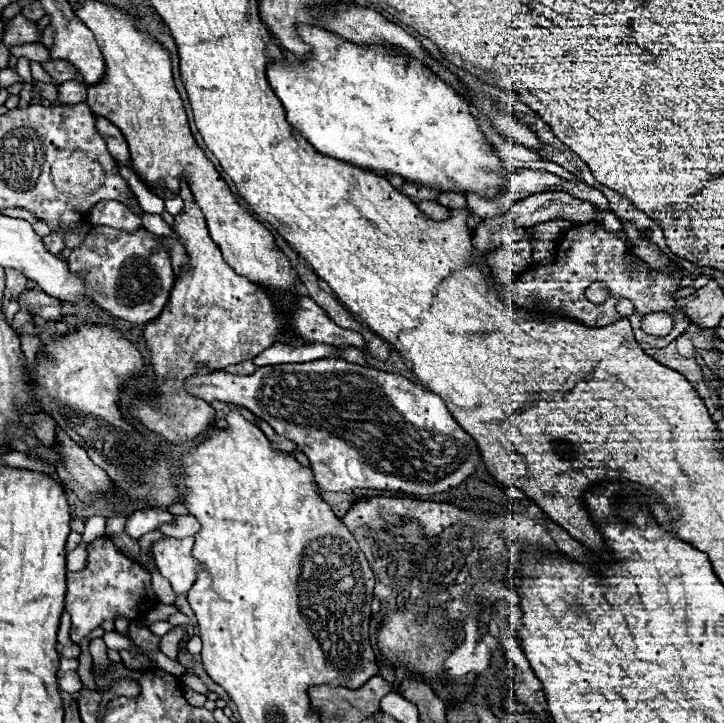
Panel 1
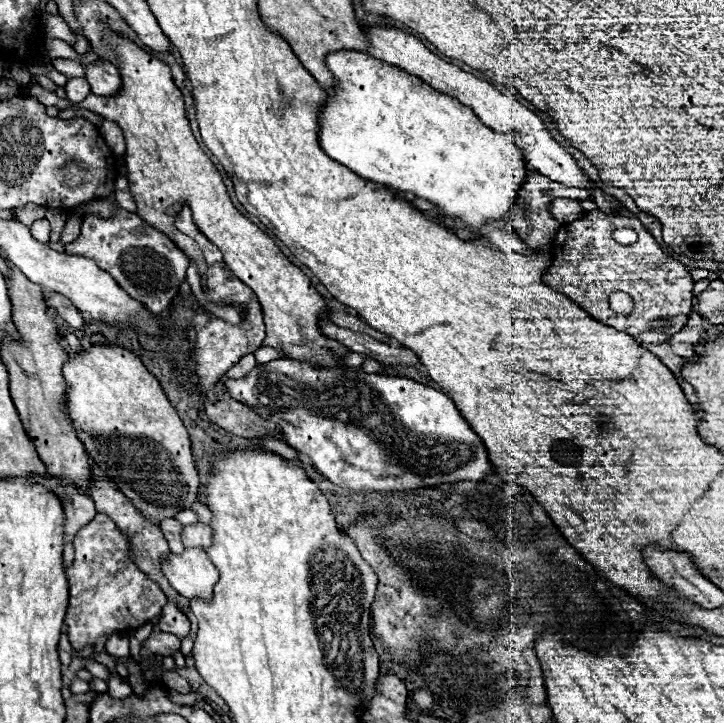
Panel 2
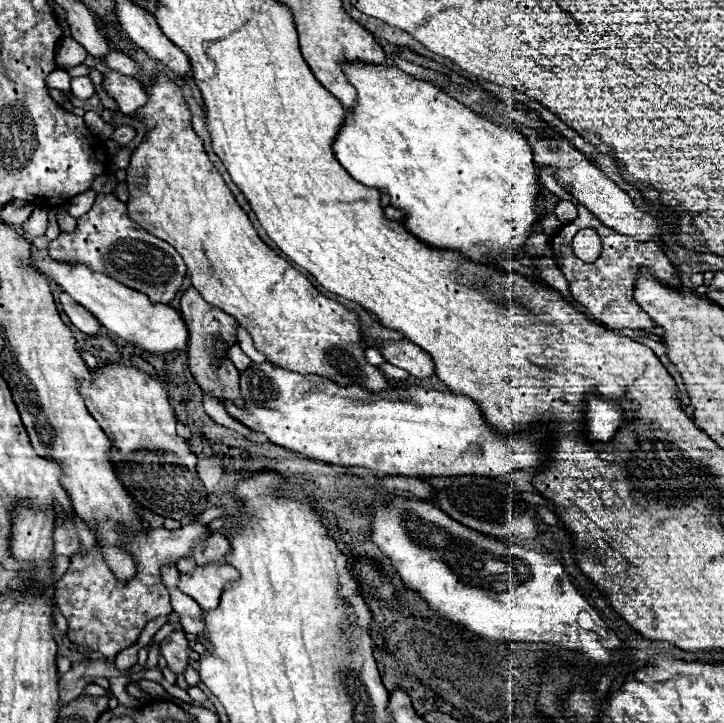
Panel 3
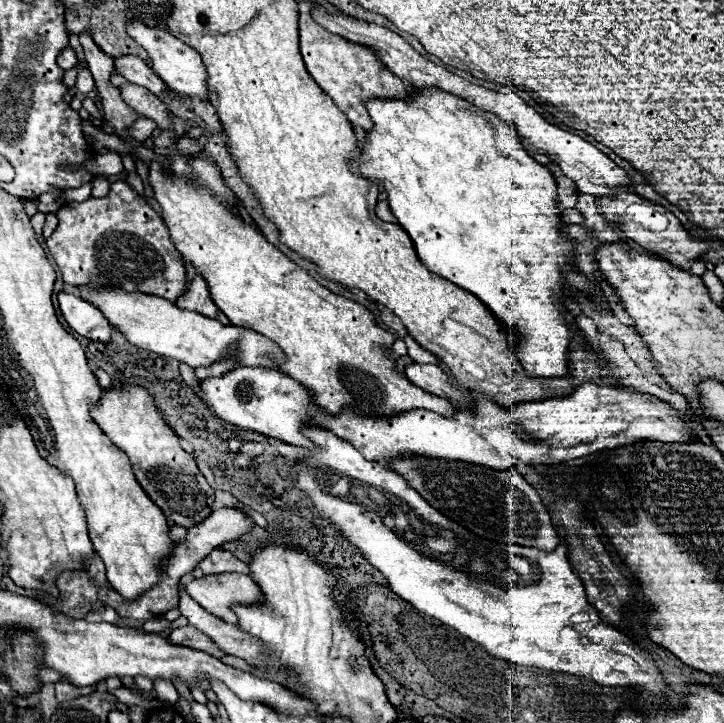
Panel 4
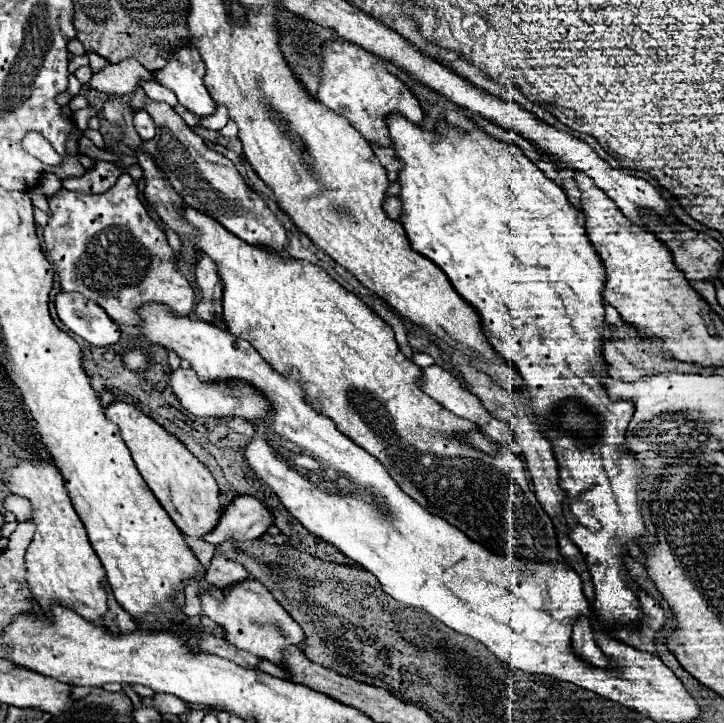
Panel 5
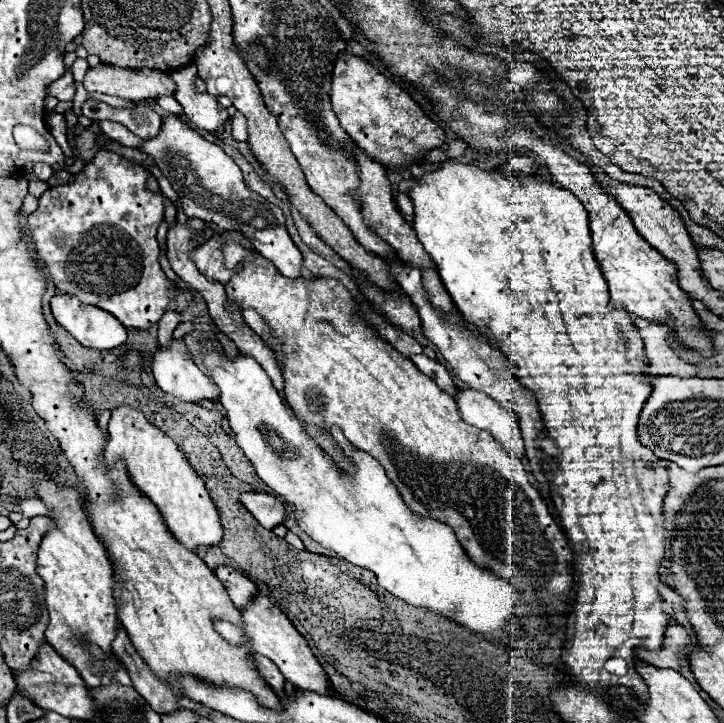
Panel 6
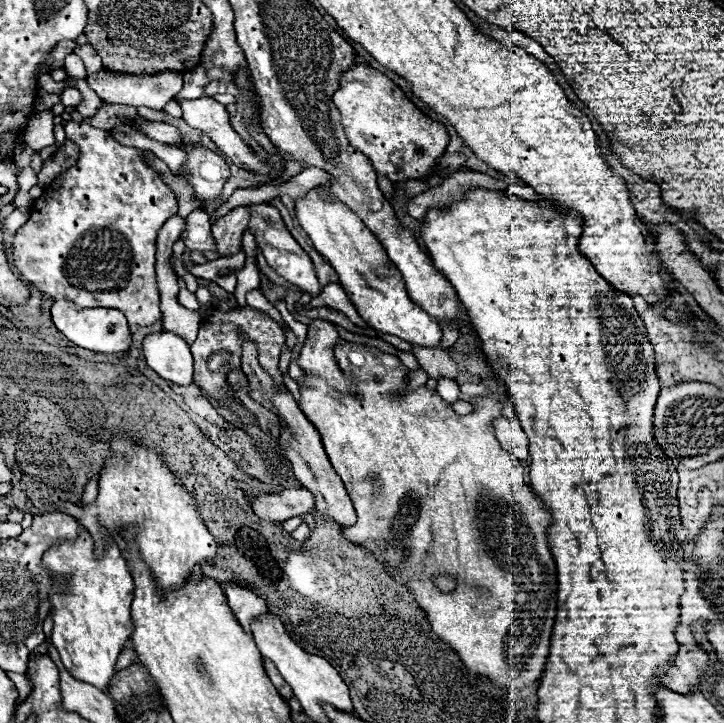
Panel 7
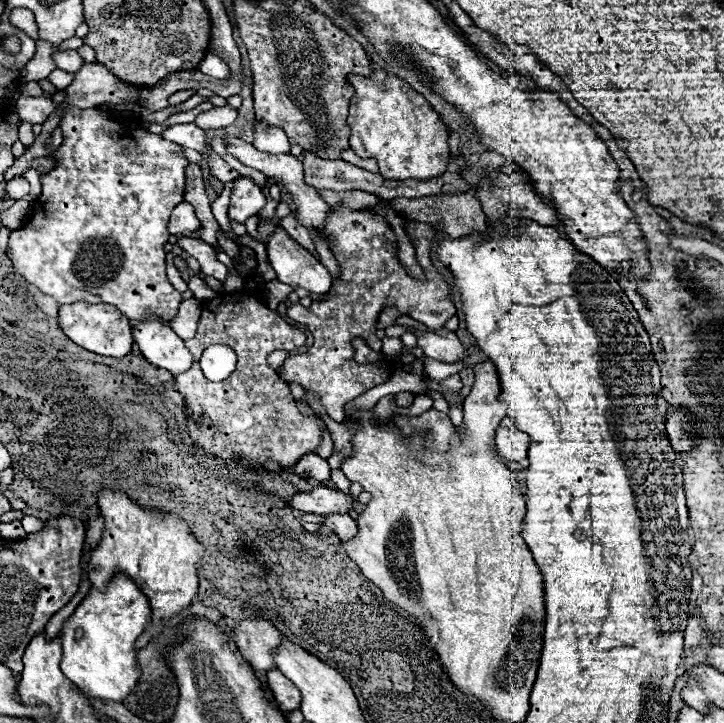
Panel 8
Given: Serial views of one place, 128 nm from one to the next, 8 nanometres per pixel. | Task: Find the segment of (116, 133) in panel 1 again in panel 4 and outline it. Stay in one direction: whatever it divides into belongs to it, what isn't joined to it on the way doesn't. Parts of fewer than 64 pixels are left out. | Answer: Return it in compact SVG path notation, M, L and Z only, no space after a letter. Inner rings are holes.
M138 118L136 122L132 122L130 126L130 136L138 142L144 142L150 138L150 134L156 130L156 122L148 120L148 118Z

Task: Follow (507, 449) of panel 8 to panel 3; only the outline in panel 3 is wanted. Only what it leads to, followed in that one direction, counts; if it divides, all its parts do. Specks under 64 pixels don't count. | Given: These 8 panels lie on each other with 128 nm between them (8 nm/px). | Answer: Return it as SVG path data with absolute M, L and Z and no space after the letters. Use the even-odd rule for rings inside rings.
M382 340L380 352L386 358L386 362L406 370L416 378L428 378L434 372L434 364L428 358L428 354L408 340L400 340L400 342Z

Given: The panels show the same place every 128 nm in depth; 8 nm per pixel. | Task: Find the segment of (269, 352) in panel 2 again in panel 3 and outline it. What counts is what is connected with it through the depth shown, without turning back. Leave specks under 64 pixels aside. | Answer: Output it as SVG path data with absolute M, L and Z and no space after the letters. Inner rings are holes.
M238 326L238 330L236 330L236 338L238 338L240 348L244 350L244 354L248 354L248 356L252 358L252 362L260 364L260 362L266 362L266 360L268 360L264 354L260 354L260 352L252 346L252 338L250 338L250 334L248 334L242 326Z

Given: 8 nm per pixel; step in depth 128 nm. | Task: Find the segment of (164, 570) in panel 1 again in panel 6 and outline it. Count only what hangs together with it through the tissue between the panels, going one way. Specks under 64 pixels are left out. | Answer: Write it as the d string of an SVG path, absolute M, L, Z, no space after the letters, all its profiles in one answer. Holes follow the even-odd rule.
M258 592L256 598L244 610L240 610L240 616L242 616L240 626L234 626L224 620L216 620L216 626L214 626L216 632L224 640L228 640L236 646L250 642L252 652L270 658L280 668L284 678L294 684L294 688L310 690L310 692L318 692L318 694L328 694L332 690L330 680L324 674L324 668L318 664L318 660L310 652L310 646L306 644L304 636L294 628L294 624L288 620L288 616L270 602L268 596Z

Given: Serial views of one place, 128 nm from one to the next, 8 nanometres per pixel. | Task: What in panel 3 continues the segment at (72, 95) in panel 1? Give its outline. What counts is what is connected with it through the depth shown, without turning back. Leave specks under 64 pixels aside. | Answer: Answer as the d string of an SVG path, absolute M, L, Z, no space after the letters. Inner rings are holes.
M88 76L72 78L70 90L72 90L72 94L74 94L76 98L80 98L80 100L88 100L88 98L96 92L96 88L94 88L94 84L92 84L92 80L90 80Z

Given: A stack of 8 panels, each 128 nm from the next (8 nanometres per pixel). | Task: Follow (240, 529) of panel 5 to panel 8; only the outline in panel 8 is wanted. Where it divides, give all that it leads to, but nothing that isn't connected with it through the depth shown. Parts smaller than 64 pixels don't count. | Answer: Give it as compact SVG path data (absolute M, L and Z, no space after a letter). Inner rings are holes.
M316 486L310 492L296 492L292 500L288 502L288 508L292 508L294 512L302 512L302 514L326 516L332 512L346 514L354 504L356 500L352 496L346 496L340 490Z

